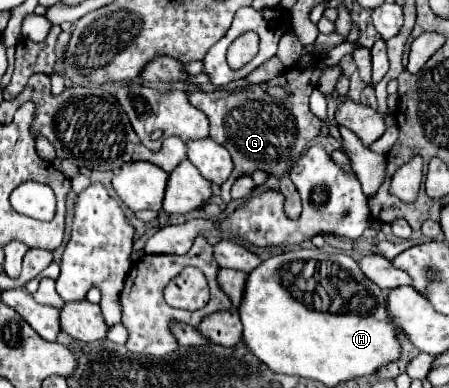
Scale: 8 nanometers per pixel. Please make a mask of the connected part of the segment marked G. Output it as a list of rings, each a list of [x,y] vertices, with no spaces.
[[[314,62],[312,68],[290,68],[286,72],[282,72],[278,78],[266,82],[266,84],[256,84],[256,86],[244,86],[244,102],[250,100],[266,100],[272,102],[272,98],[266,92],[268,86],[284,86],[288,88],[288,92],[292,94],[288,100],[274,100],[274,104],[278,104],[280,110],[262,110],[262,104],[230,104],[230,102],[214,102],[214,92],[188,92],[190,104],[200,108],[208,120],[210,120],[210,138],[216,140],[218,144],[222,144],[234,162],[234,170],[230,174],[230,178],[220,186],[220,198],[222,202],[230,202],[230,188],[234,184],[234,180],[238,176],[244,174],[252,174],[254,170],[264,170],[268,174],[276,174],[280,176],[280,192],[284,194],[284,212],[288,218],[296,220],[300,216],[300,196],[294,188],[294,184],[290,182],[288,176],[284,176],[284,172],[292,166],[292,162],[302,154],[302,150],[306,148],[306,144],[318,136],[322,122],[310,112],[308,108],[308,98],[312,94],[312,90],[318,84],[318,78],[322,76],[322,68],[316,68],[318,64]]]

